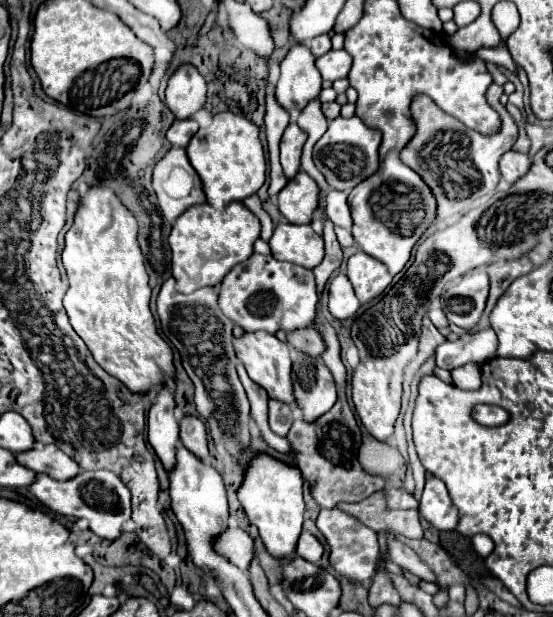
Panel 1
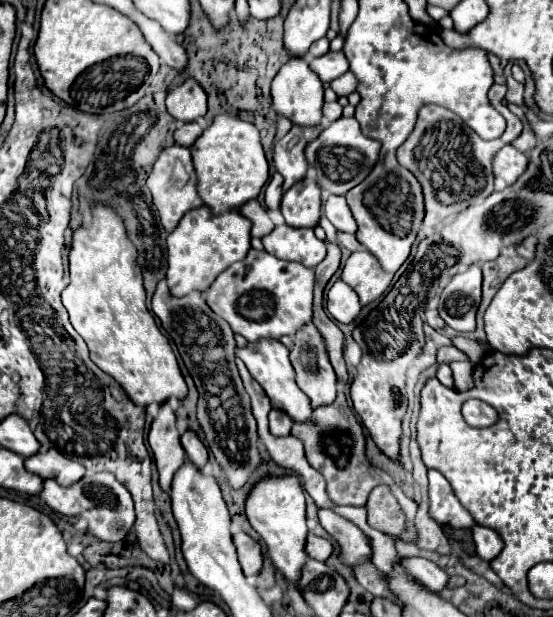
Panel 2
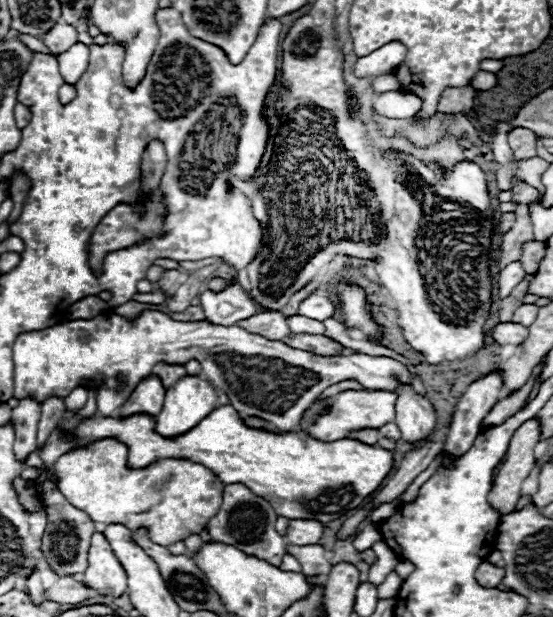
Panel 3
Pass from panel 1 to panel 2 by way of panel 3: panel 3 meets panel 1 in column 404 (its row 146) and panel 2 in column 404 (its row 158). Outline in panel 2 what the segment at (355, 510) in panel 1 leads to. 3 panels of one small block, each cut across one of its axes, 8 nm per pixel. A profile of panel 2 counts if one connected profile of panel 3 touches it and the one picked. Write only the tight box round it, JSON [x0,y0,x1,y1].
[366,486,406,536]

